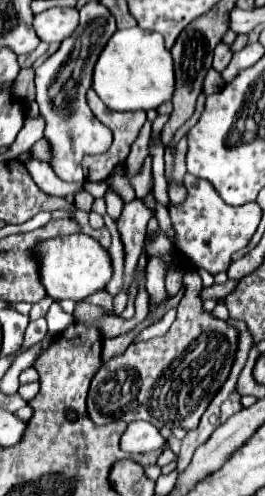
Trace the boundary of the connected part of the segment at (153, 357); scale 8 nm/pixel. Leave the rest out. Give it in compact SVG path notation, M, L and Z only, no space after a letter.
M186 270L184 284L186 294L176 308L178 316L170 330L160 338L130 344L120 358L104 362L94 374L86 400L86 414L94 424L146 420L156 428L180 426L192 430L198 426L200 416L228 378L238 332L202 310L202 300L198 298L202 280L198 272Z

